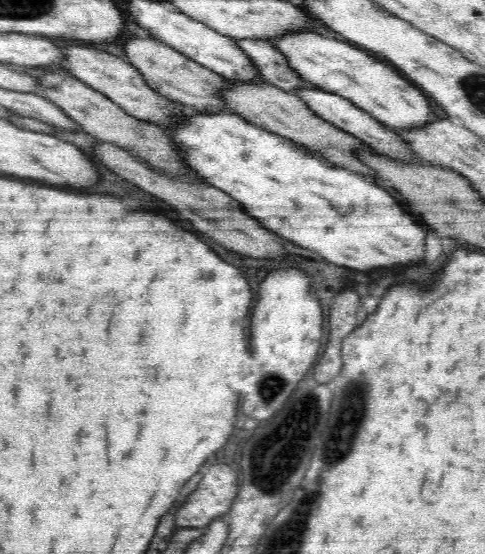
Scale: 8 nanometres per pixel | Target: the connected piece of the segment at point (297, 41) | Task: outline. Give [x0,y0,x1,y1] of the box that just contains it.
[269,31,440,128]

